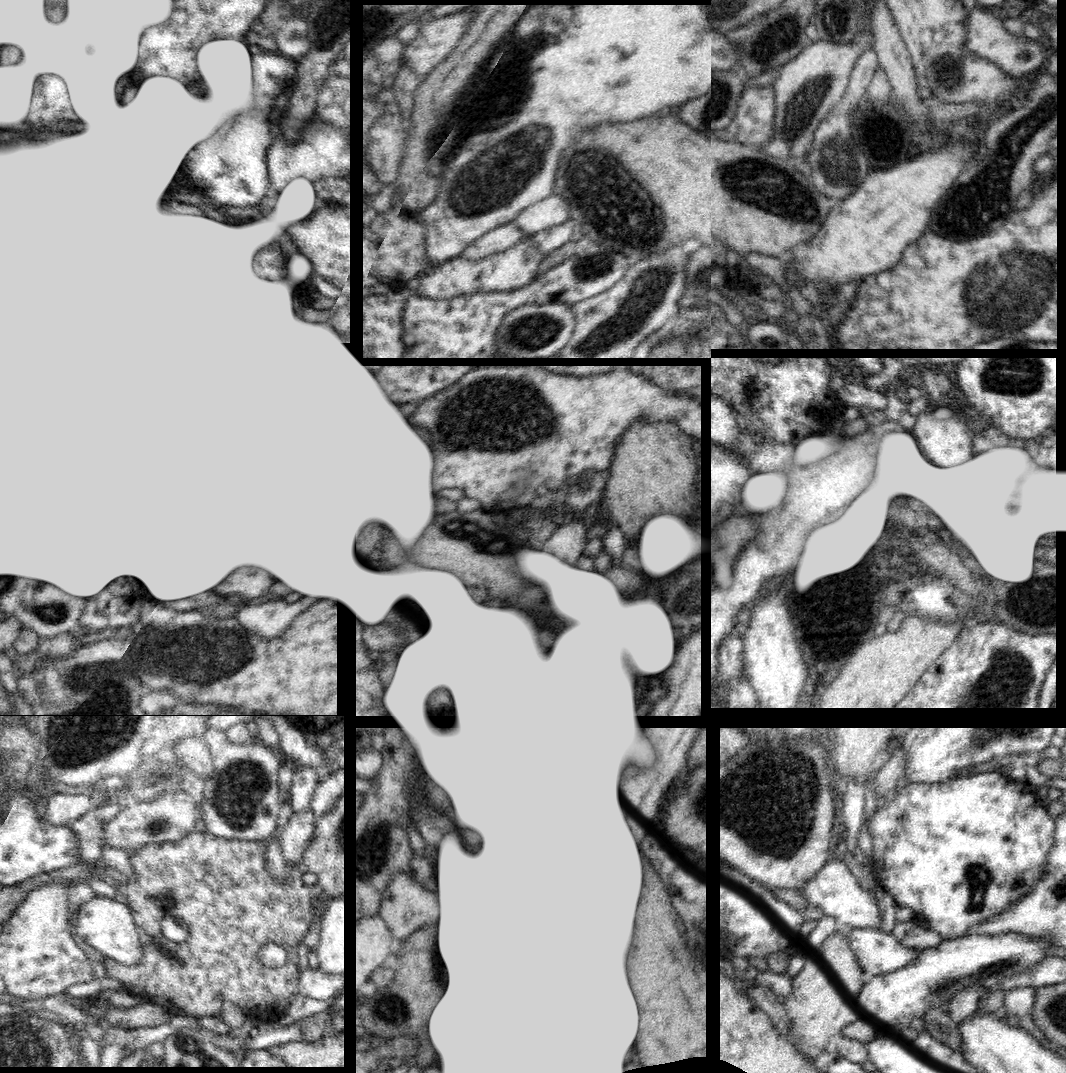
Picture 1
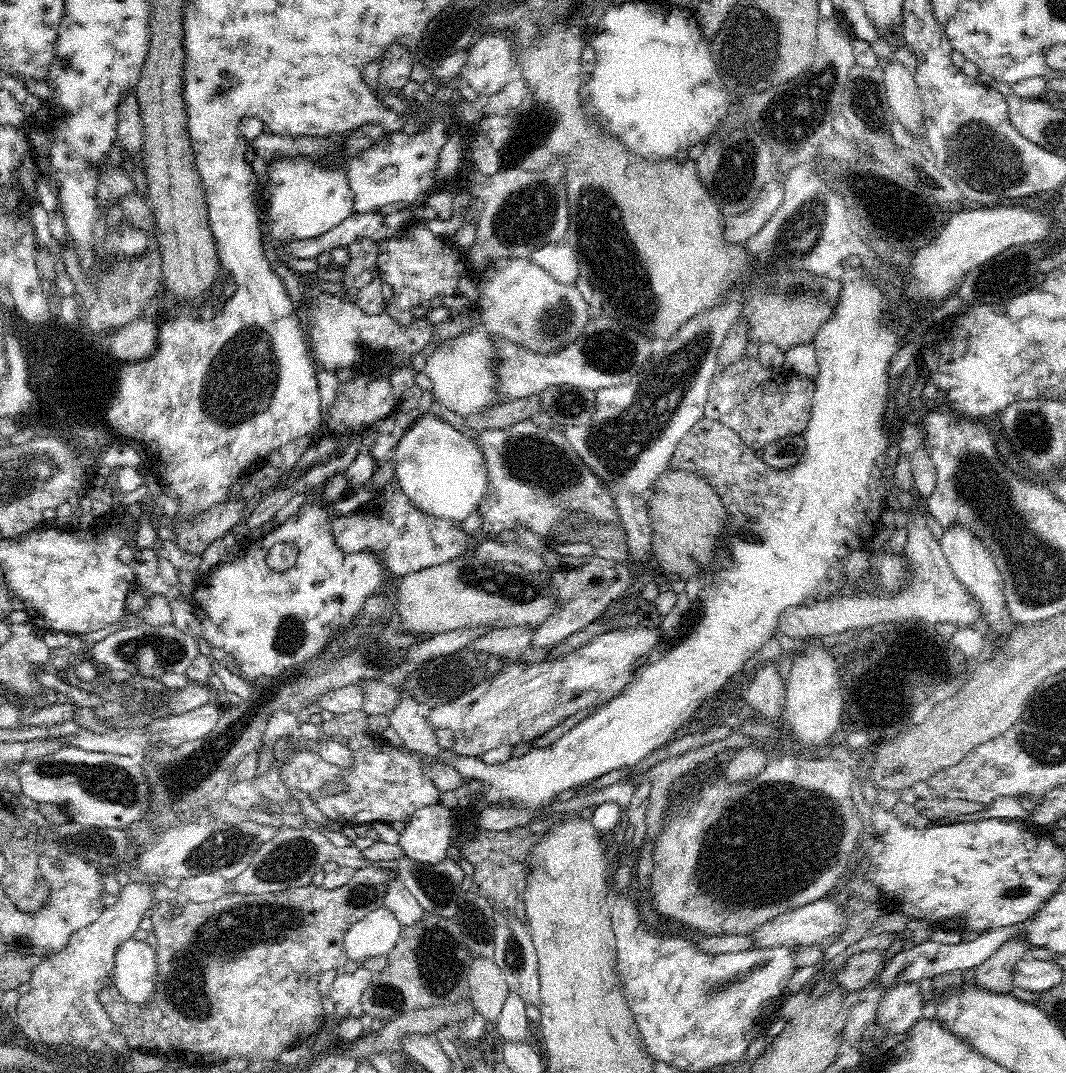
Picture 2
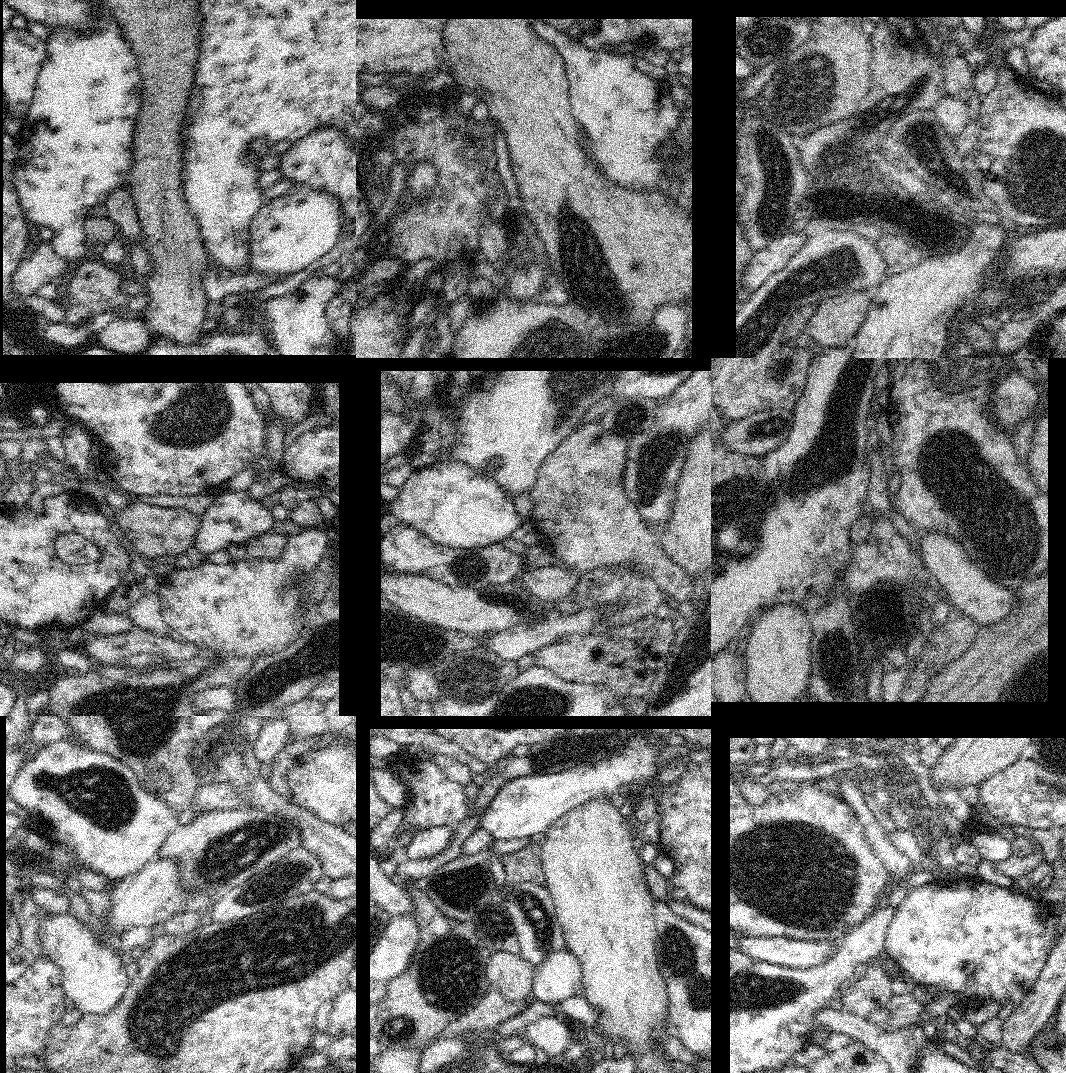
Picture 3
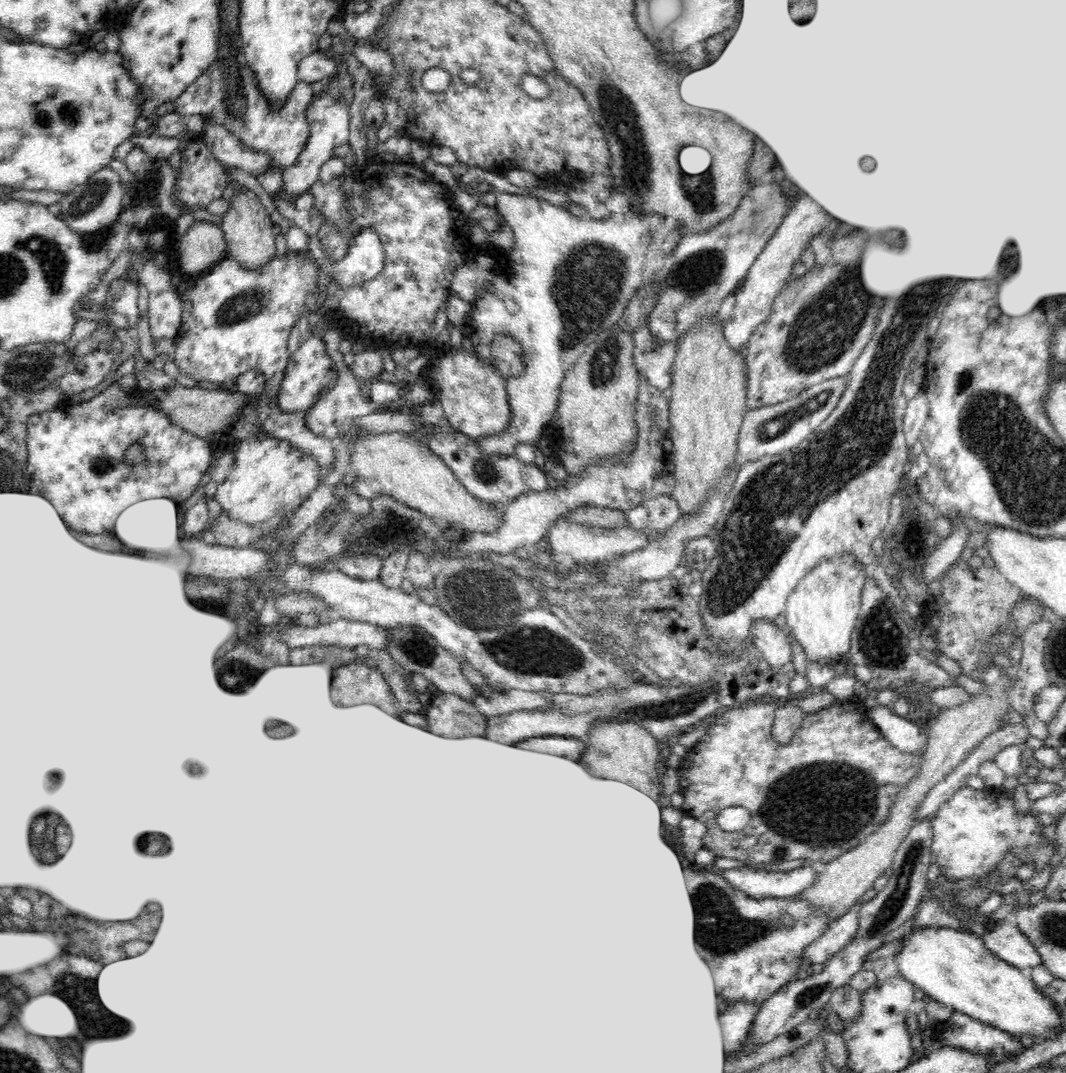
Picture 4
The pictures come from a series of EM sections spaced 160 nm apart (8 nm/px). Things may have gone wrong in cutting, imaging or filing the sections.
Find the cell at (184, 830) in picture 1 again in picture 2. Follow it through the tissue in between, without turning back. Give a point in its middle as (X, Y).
(204, 888)

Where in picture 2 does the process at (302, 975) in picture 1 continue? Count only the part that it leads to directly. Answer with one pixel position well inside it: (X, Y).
(347, 993)

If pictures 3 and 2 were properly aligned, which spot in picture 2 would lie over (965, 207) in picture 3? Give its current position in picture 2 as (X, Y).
(914, 182)

